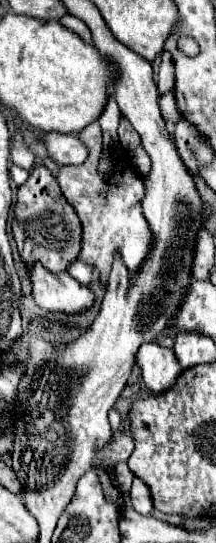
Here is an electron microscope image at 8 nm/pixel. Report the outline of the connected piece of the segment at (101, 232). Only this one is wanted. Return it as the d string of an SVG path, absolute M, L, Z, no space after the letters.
M97 121L81 129L77 137L83 141L83 145L87 145L89 157L85 163L77 167L73 165L61 167L57 175L57 183L81 221L83 241L81 241L79 261L91 265L99 273L101 287L103 291L107 291L107 281L111 275L111 265L115 261L115 255L121 257L131 279L135 279L147 261L147 253L151 251L153 233L141 209L141 199L145 193L145 185L143 185L145 175L141 175L139 171L131 167L131 163L125 159L125 151L119 151L115 155L111 169L107 173L99 173L97 167L103 153L103 139L101 139L101 127Z

